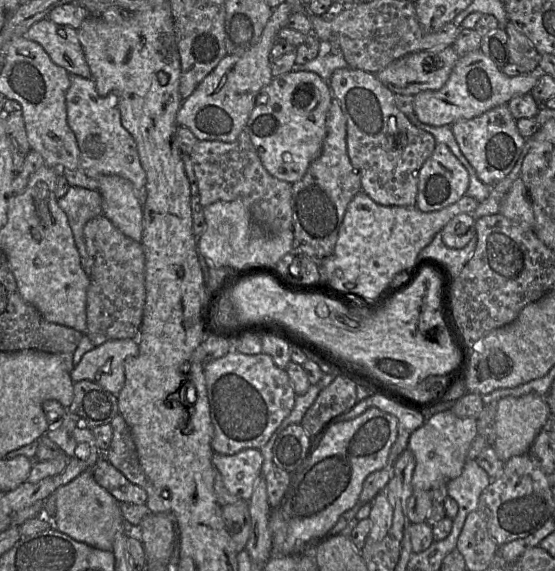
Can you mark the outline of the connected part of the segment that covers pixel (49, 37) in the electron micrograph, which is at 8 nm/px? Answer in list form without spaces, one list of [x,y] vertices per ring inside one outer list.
[[[46,18],[36,22],[24,37],[40,44],[51,60],[69,74],[93,78],[77,30],[71,26],[59,25]]]

